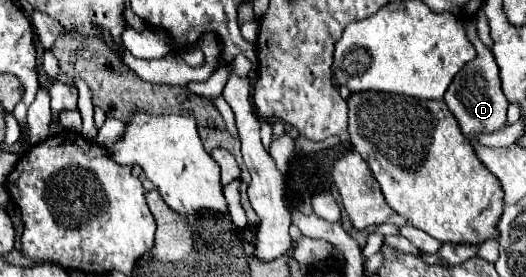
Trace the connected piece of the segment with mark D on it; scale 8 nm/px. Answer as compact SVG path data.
M473 20L463 22L469 40L473 42L477 56L473 62L467 62L461 72L455 74L453 82L449 84L449 90L445 92L445 104L449 106L449 110L453 112L453 116L457 118L461 130L465 136L471 136L473 132L495 132L501 130L505 126L505 112L507 112L507 98L501 90L501 80L499 80L499 70L497 70L497 62L491 54L491 50L487 46L483 46L483 42L477 38L477 28Z

